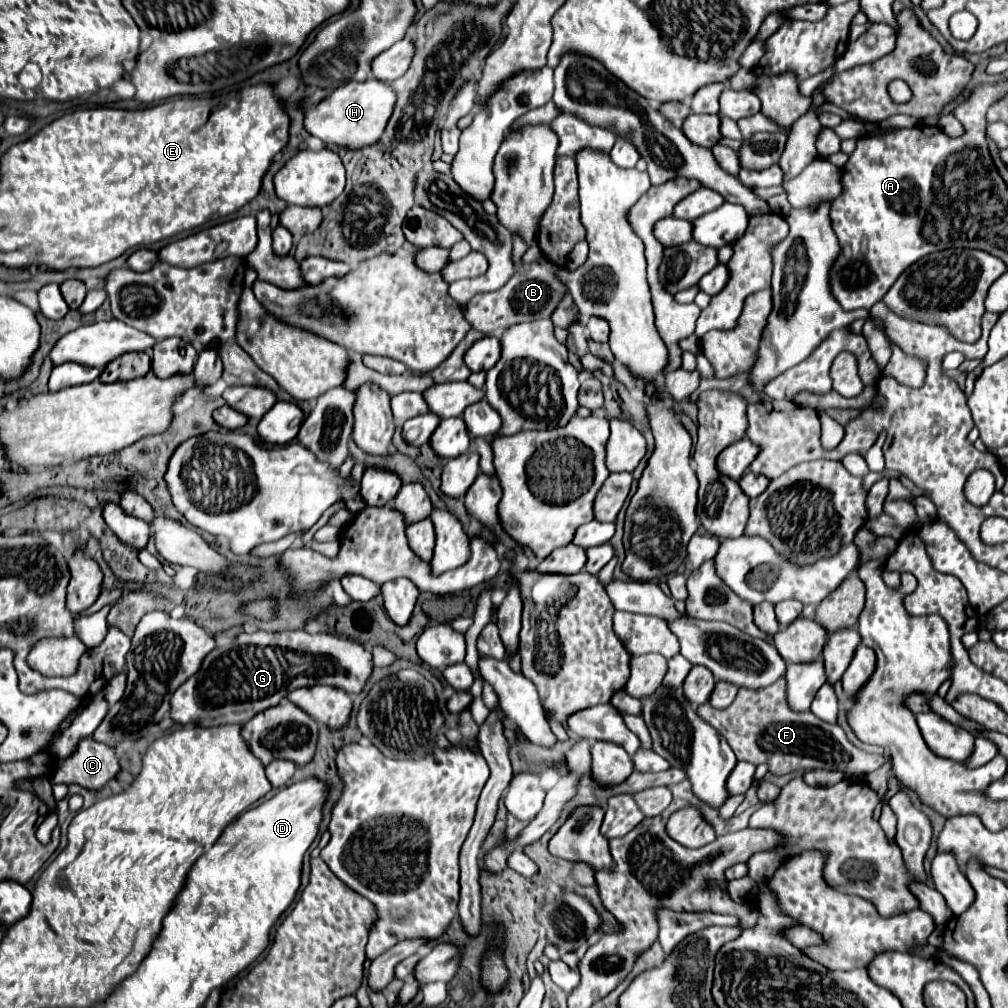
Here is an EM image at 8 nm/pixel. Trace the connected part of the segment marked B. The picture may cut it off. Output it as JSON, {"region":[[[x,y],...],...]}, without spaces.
{"region":[[[541,254],[535,262],[523,264],[503,288],[489,294],[477,294],[475,298],[471,298],[469,304],[465,306],[467,322],[479,332],[483,334],[487,332],[487,336],[489,334],[497,336],[515,324],[531,322],[539,318],[551,318],[551,312],[555,312],[559,300],[563,300],[563,296],[567,294],[567,286],[557,278],[557,272],[559,266],[551,264],[551,260],[547,260]]]}

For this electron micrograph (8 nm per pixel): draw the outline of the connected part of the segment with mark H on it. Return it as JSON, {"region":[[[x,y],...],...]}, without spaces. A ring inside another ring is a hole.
{"region":[[[379,80],[351,82],[335,88],[319,104],[311,106],[305,112],[303,126],[311,136],[317,136],[325,144],[337,144],[347,150],[359,150],[379,140],[393,112],[393,104],[395,104],[395,92],[387,84]]]}

